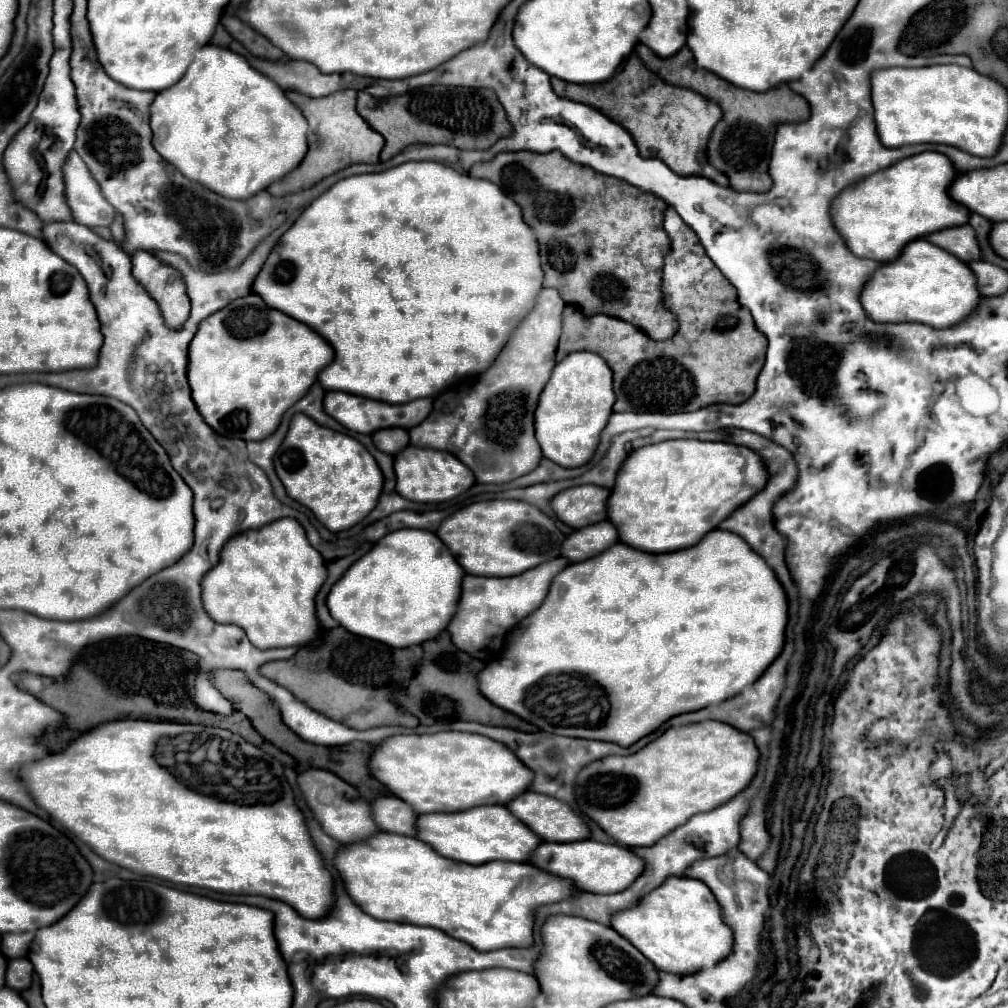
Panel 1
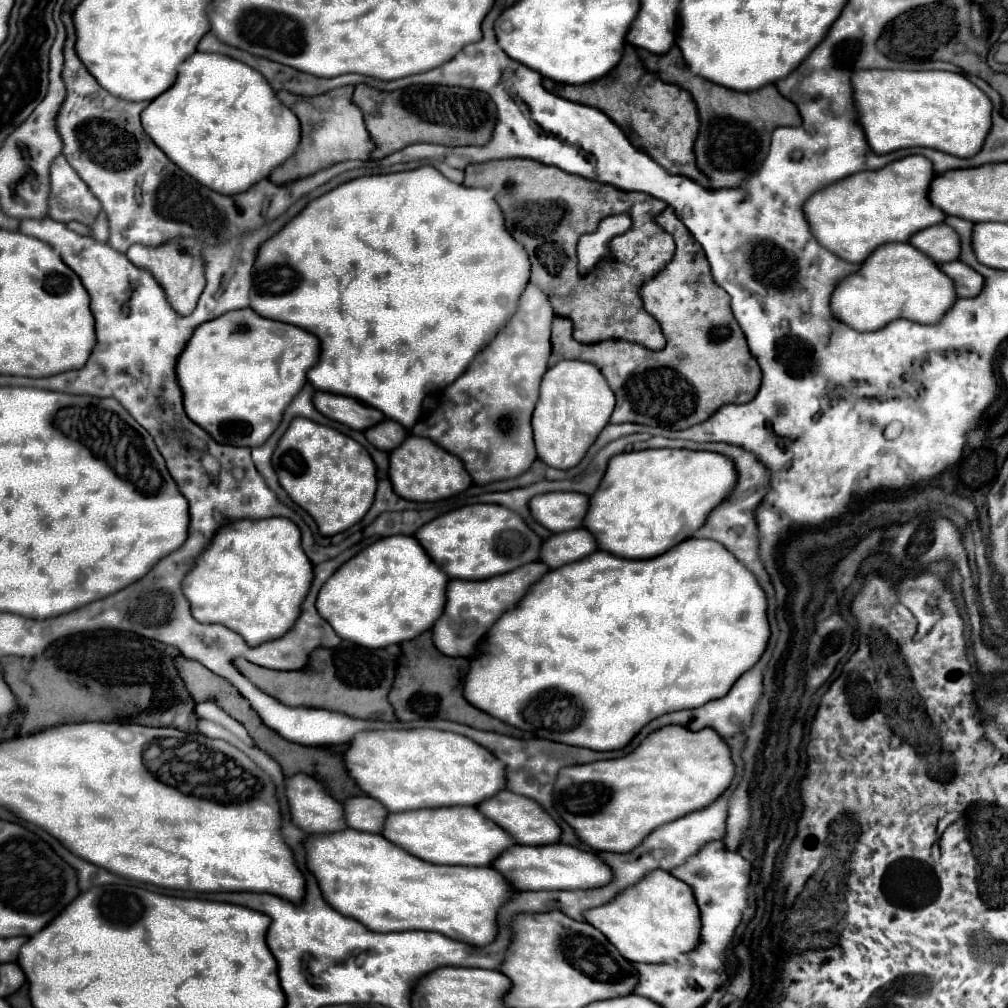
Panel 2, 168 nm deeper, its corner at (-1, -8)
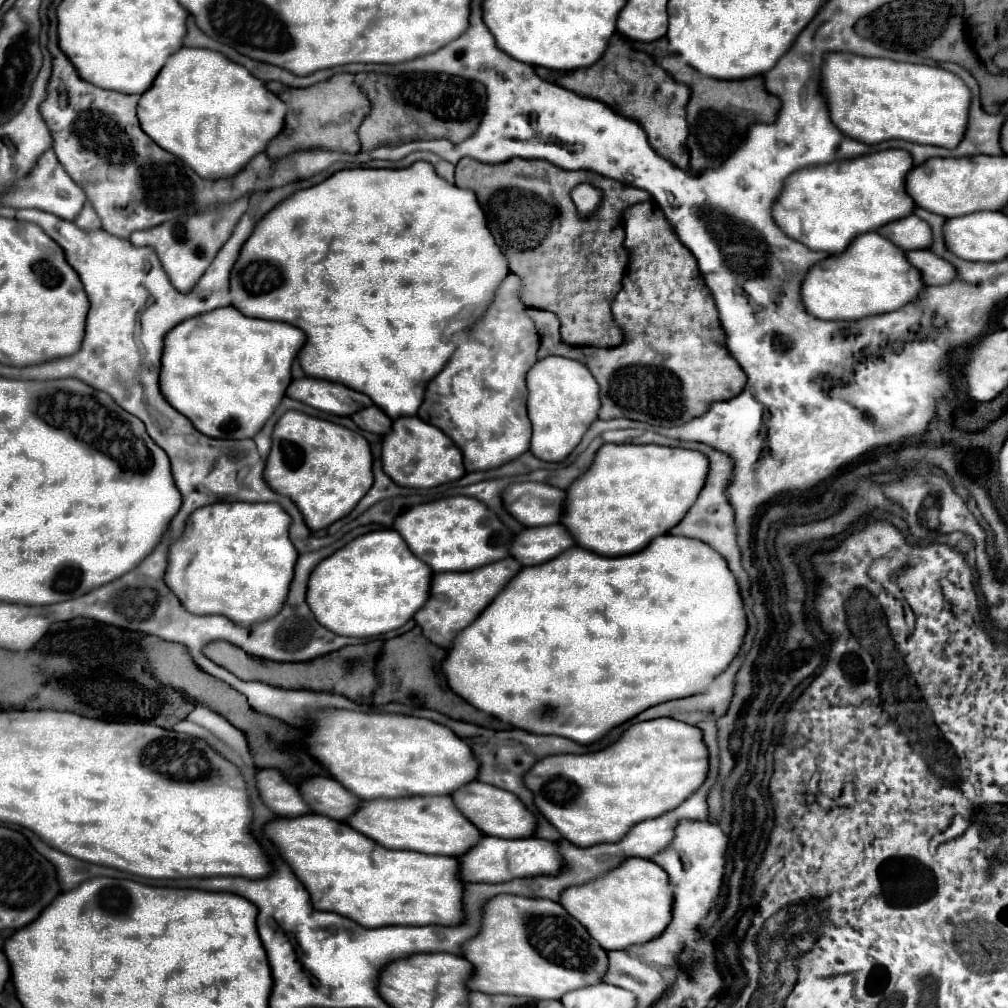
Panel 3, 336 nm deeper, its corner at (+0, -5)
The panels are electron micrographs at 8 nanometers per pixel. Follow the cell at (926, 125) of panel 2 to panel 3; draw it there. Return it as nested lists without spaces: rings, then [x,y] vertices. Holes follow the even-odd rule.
[[[828,53],[822,67],[822,85],[834,125],[866,145],[904,139],[956,149],[968,129],[970,89],[958,75],[942,67]]]

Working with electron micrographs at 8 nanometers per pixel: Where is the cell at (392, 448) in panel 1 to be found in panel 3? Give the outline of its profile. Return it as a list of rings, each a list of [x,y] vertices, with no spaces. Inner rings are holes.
[[[368,407],[368,409],[362,409],[362,413],[354,413],[352,421],[360,429],[376,435],[386,435],[392,431],[392,419],[386,417],[386,413],[382,413],[382,409],[378,407]]]

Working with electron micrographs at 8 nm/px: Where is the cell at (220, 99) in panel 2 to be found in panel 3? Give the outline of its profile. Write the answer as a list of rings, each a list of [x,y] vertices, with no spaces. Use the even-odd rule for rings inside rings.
[[[182,47],[178,53],[170,55],[170,61],[166,61],[162,67],[162,73],[158,73],[154,85],[138,103],[138,121],[144,133],[148,133],[162,149],[182,159],[190,169],[194,169],[194,173],[212,181],[234,177],[258,153],[264,153],[266,145],[282,131],[284,117],[286,103],[270,93],[264,81],[218,51],[194,47]]]

